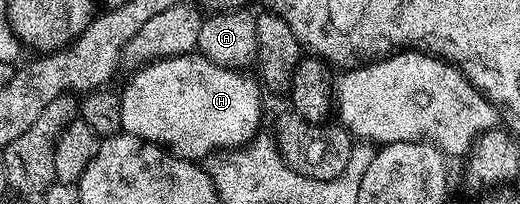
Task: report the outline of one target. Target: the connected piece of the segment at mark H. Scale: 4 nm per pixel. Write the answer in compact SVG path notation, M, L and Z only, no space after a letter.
M201 55L163 57L143 64L141 68L131 81L120 89L121 132L130 133L134 137L194 159L198 159L200 155L209 156L215 151L229 150L226 149L229 145L245 146L242 145L245 141L253 139L254 132L262 121L263 93L255 78L254 82L252 78L245 77L245 72L213 65L207 57Z

